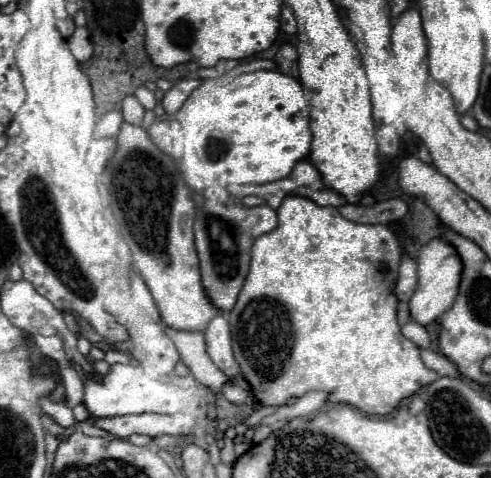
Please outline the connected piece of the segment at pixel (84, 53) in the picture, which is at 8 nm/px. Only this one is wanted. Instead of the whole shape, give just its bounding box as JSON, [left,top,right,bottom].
[68,27,92,63]

